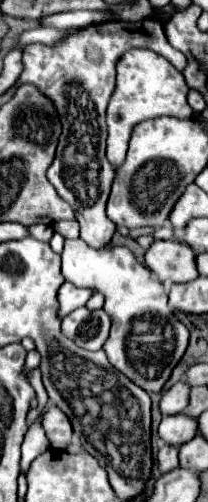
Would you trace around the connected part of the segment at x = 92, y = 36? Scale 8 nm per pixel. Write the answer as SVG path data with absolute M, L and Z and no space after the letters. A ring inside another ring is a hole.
M147 18L141 22L103 22L89 26L77 34L69 34L57 48L29 44L23 52L25 70L17 80L17 86L25 82L35 84L57 106L63 132L55 160L47 170L47 178L59 196L75 210L77 222L81 224L81 238L93 248L107 246L117 230L117 226L105 214L105 202L109 198L109 186L115 174L115 168L111 168L105 156L105 110L115 90L115 66L131 48L147 48L159 54L179 72L183 72L187 66L185 54L167 42L163 24L157 18Z

